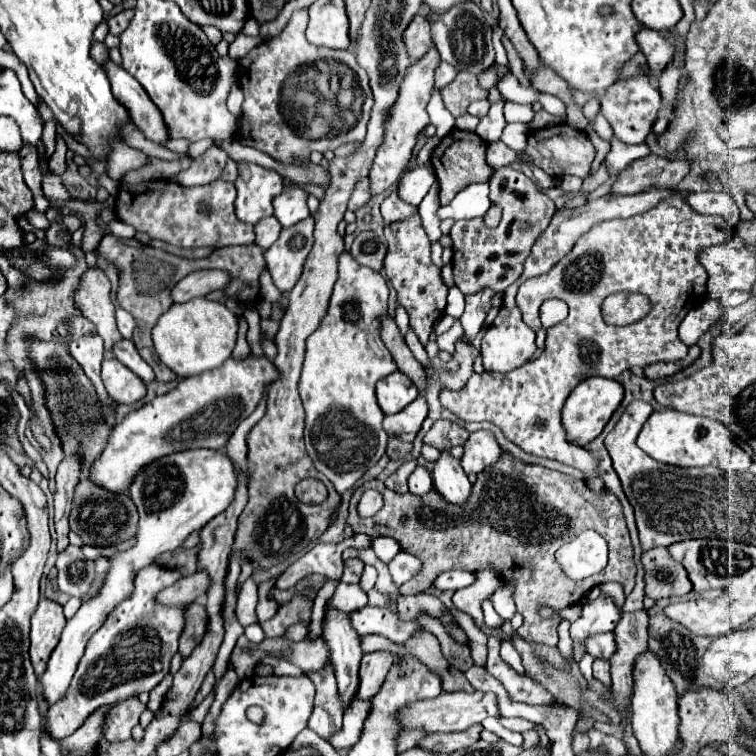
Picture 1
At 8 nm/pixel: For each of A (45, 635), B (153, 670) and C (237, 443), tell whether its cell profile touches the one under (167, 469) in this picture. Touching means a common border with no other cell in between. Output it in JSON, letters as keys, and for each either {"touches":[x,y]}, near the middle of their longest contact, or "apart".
{"A":{"touches":[54,649]},"B":{"touches":[97,630]},"C":{"touches":[228,455]}}

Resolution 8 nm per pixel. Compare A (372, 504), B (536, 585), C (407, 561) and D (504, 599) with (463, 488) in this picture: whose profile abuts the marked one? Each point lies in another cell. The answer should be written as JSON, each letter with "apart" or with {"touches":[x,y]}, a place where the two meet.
{"A":"apart","B":{"touches":[451,502]},"C":"apart","D":"apart"}

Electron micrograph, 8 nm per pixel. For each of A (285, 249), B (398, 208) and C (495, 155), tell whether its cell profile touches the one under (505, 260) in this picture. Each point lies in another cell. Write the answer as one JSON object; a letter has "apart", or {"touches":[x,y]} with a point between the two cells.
{"A":"apart","B":"apart","C":{"touches":[501,166]}}

